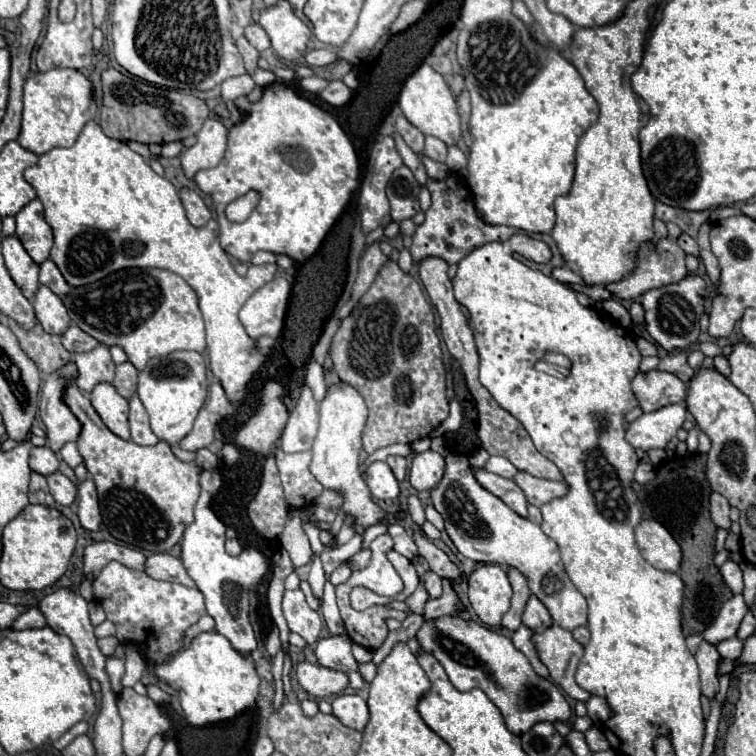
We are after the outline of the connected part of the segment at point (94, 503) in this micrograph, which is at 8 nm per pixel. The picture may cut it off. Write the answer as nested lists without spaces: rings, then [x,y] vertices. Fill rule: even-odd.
[[[85,479],[79,483],[79,521],[85,529],[97,531],[101,525],[101,513],[99,513],[99,499],[95,491],[93,479]]]

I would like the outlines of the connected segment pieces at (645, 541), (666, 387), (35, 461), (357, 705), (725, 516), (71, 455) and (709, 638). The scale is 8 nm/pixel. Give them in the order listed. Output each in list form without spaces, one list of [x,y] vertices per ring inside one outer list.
[[[643,519],[635,527],[635,541],[649,565],[669,573],[679,571],[681,547],[661,523],[657,523],[655,519]]]
[[[655,369],[635,375],[633,393],[639,399],[639,407],[649,413],[669,403],[681,403],[685,399],[687,385],[677,375]]]
[[[47,445],[33,447],[31,455],[29,455],[29,467],[39,475],[51,475],[59,469],[59,457]]]
[[[357,693],[343,695],[343,697],[337,695],[333,699],[333,715],[337,719],[341,719],[343,725],[357,729],[357,731],[363,731],[367,721],[369,721],[367,703],[361,697],[357,697]]]
[[[711,493],[711,519],[717,527],[723,527],[729,531],[731,519],[729,519],[729,503],[723,495]]]
[[[65,443],[65,445],[61,447],[59,455],[61,455],[61,459],[63,459],[67,465],[71,465],[71,467],[77,467],[79,463],[83,463],[83,457],[79,455],[75,443]]]
[[[735,595],[733,599],[725,601],[717,619],[713,621],[713,625],[709,625],[703,633],[705,641],[711,645],[717,645],[725,639],[731,639],[737,635],[739,623],[743,619],[743,615],[747,613],[747,605],[743,601],[743,595]]]

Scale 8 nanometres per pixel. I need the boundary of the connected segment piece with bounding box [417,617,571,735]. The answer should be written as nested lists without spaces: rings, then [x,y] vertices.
[[[439,617],[421,625],[417,631],[417,641],[425,653],[433,651],[431,655],[443,665],[451,683],[459,691],[469,691],[473,687],[483,689],[503,713],[507,729],[515,735],[523,735],[539,721],[555,723],[571,717],[571,707],[561,691],[549,679],[539,677],[529,665],[529,659],[515,649],[511,639],[505,635],[461,617]]]

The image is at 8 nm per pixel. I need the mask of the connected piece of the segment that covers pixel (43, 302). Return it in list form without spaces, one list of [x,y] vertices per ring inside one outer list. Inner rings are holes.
[[[41,285],[37,289],[37,293],[33,295],[31,299],[33,307],[35,307],[35,315],[37,315],[37,321],[41,323],[41,327],[47,331],[47,333],[55,333],[55,335],[61,335],[67,327],[69,327],[69,315],[67,315],[67,309],[63,305],[63,301],[45,285]]]

